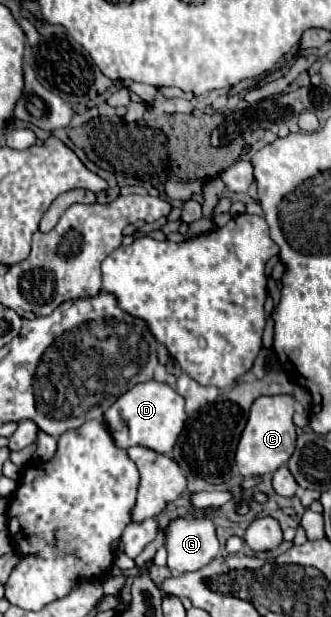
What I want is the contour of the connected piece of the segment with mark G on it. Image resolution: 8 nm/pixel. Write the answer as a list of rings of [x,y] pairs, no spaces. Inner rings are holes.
[[[188,515],[174,519],[168,527],[168,569],[174,573],[190,573],[206,567],[218,553],[216,527],[208,517]]]

